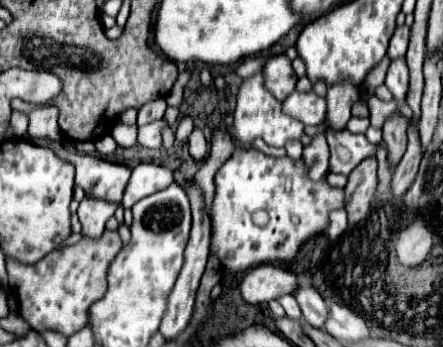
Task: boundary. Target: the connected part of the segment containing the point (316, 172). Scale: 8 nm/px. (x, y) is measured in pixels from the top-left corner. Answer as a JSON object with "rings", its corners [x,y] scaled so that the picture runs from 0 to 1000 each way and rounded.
{"rings":[[[716,386],[684,432],[684,467],[693,478],[693,513],[725,519],[743,496],[743,427],[729,386]]]}

